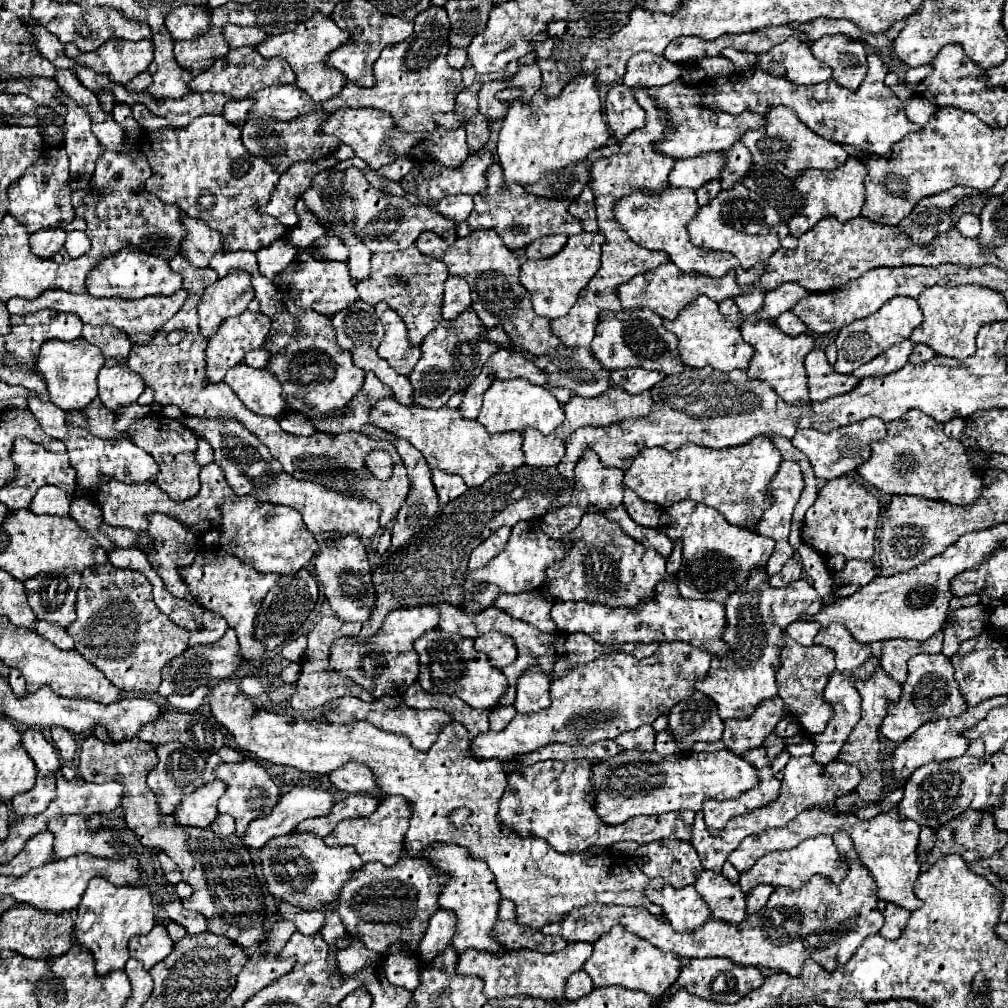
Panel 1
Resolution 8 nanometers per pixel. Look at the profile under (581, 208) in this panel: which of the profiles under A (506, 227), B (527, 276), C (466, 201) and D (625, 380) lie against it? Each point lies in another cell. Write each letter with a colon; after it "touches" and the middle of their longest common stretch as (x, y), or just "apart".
A: touches (575, 216)
B: touches (590, 231)
C: apart
D: apart

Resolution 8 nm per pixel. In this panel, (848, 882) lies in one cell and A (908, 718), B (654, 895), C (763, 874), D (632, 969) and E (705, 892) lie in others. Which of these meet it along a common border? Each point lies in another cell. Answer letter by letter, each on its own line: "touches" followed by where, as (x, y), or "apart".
A: apart
B: touches (688, 930)
C: touches (823, 875)
D: touches (640, 937)
E: touches (728, 922)

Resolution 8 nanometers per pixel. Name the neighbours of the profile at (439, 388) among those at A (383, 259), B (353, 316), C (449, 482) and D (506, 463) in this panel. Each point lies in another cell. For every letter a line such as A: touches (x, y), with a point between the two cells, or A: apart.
A: touches (429, 332)
B: touches (413, 390)
C: apart
D: touches (431, 407)

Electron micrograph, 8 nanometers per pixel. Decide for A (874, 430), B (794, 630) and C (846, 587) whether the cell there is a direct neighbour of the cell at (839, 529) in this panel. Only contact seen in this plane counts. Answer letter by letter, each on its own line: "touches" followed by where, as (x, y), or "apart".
A: touches (836, 478)
B: apart
C: touches (858, 559)

